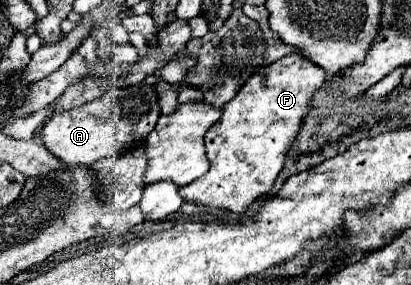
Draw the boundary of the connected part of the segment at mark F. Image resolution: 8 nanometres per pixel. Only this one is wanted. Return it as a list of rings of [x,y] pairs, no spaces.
[[[294,51],[292,55],[288,55],[276,63],[270,63],[268,67],[262,67],[258,73],[254,73],[240,87],[236,97],[226,103],[226,107],[222,109],[220,121],[206,133],[204,139],[206,139],[206,155],[210,159],[210,171],[206,175],[202,175],[200,179],[192,181],[190,185],[180,187],[182,199],[242,213],[242,211],[246,211],[246,207],[250,203],[264,197],[270,191],[270,187],[274,185],[278,173],[282,171],[286,155],[302,129],[302,121],[304,121],[306,113],[312,109],[310,101],[312,101],[314,93],[324,83],[326,83],[326,73],[320,67],[316,67],[316,63],[304,59],[304,55],[300,55],[298,51]]]

